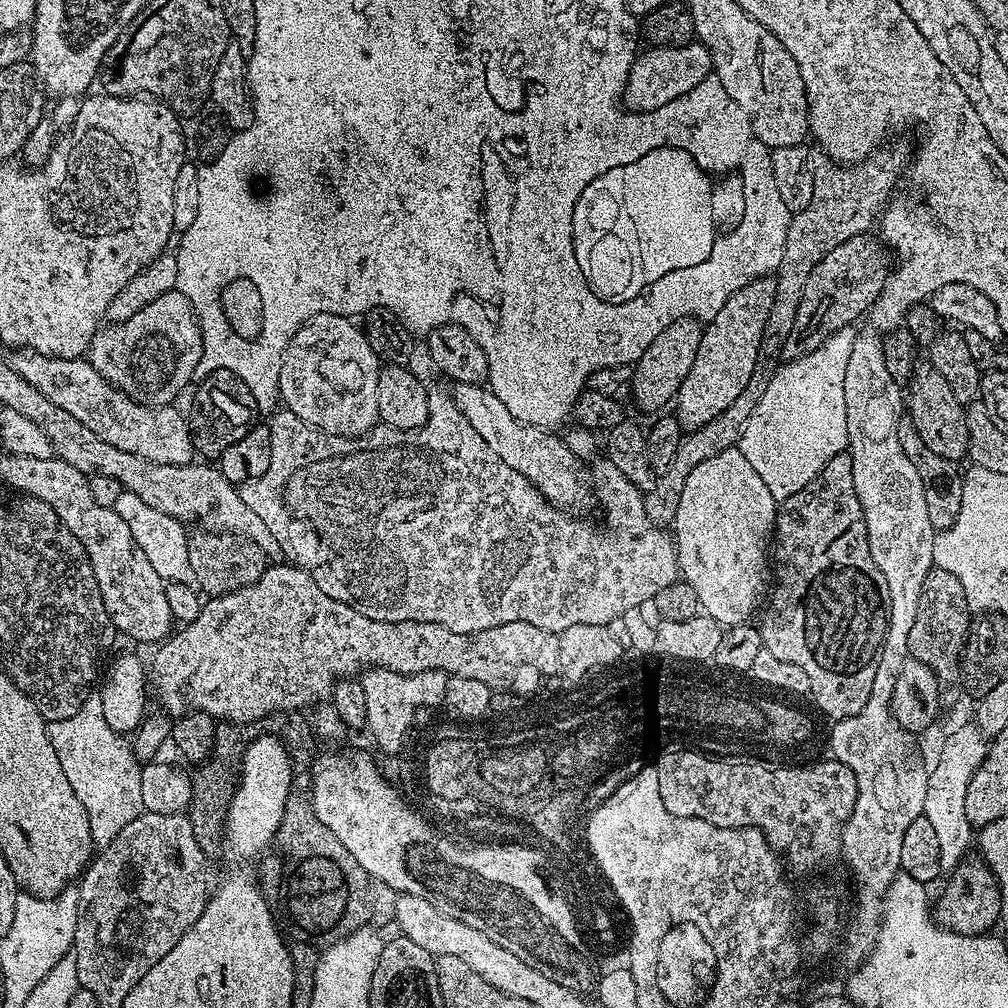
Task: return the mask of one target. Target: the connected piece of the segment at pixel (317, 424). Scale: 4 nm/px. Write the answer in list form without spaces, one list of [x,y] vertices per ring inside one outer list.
[[[323,312],[305,320],[286,346],[280,363],[280,400],[287,411],[298,414],[302,422],[335,436],[360,436],[375,428],[378,414],[378,374],[381,357],[370,346],[367,336],[347,316]]]

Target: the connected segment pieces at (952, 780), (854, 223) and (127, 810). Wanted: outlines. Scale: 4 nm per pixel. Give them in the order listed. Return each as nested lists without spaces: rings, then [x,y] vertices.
[[[976,730],[960,731],[947,737],[944,754],[935,758],[926,782],[926,800],[924,817],[934,829],[934,838],[938,838],[938,858],[941,869],[951,870],[960,865],[960,861],[969,855],[968,847],[974,844],[974,826],[966,818],[966,786],[970,778],[984,761],[989,741],[984,740]]]
[[[898,145],[893,152],[884,151],[877,151],[859,164],[847,166],[838,164],[823,154],[813,159],[814,198],[810,198],[810,206],[806,206],[806,210],[795,213],[789,222],[776,294],[760,343],[761,357],[781,355],[786,338],[790,335],[788,324],[792,325],[793,308],[796,307],[806,278],[810,278],[810,270],[814,270],[814,266],[818,266],[818,262],[822,262],[822,258],[834,250],[834,246],[842,246],[846,238],[865,235],[871,229],[868,227],[877,223],[882,209],[893,195],[892,187],[895,186],[896,179],[903,172],[905,175],[910,164],[910,148],[908,152],[906,145]]]
[[[96,694],[89,695],[84,705],[78,710],[78,714],[74,714],[70,718],[53,720],[47,725],[47,729],[50,742],[54,746],[54,754],[58,754],[62,774],[66,774],[66,782],[70,782],[74,794],[78,794],[78,802],[82,802],[82,806],[86,810],[93,837],[111,838],[117,836],[135,816],[141,815],[142,812],[140,802],[142,764],[136,759],[133,745],[129,741],[127,744],[124,741],[127,739],[121,733],[114,731],[106,722],[106,718],[102,714],[102,702],[99,695]]]

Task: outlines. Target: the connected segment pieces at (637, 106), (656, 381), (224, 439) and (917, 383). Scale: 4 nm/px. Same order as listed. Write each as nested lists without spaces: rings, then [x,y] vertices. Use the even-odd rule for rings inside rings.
[[[693,42],[686,46],[673,48],[657,48],[655,46],[641,51],[632,63],[628,81],[624,87],[623,103],[633,112],[649,112],[674,98],[682,98],[682,94],[697,91],[704,81],[713,75],[712,55],[706,46]]]
[[[682,318],[662,330],[662,334],[642,354],[634,365],[636,373],[632,376],[632,396],[642,411],[656,414],[675,401],[682,378],[686,378],[686,374],[690,374],[690,366],[694,366],[694,354],[698,354],[698,342],[702,342],[703,333],[701,321]]]
[[[213,368],[208,376],[196,388],[196,401],[192,404],[192,416],[190,415],[190,431],[195,451],[200,452],[201,457],[216,458],[227,444],[232,444],[241,430],[251,422],[256,412],[256,399],[254,394],[230,370],[225,368]],[[237,431],[237,432],[236,432]],[[236,432],[236,433],[232,433]],[[212,456],[212,457],[208,457]]]
[[[929,362],[917,363],[912,379],[906,385],[906,416],[911,420],[918,438],[922,438],[922,442],[926,442],[934,454],[953,462],[963,461],[967,457],[970,434],[965,405],[954,398],[949,383]]]

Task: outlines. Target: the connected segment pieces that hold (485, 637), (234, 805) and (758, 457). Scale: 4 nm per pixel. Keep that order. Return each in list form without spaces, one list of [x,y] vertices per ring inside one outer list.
[[[291,563],[276,564],[265,567],[264,572],[258,578],[258,582],[254,582],[245,588],[239,588],[233,592],[225,592],[223,596],[213,596],[205,599],[200,606],[200,612],[192,621],[185,623],[180,629],[167,637],[159,645],[160,648],[152,656],[152,668],[150,664],[150,684],[156,687],[156,692],[160,695],[160,700],[165,709],[172,714],[180,714],[185,710],[192,709],[197,712],[205,712],[210,714],[217,721],[230,722],[226,720],[256,720],[259,716],[264,716],[267,712],[274,712],[278,708],[288,708],[287,710],[300,710],[303,704],[313,705],[316,701],[327,697],[332,691],[332,685],[341,678],[351,677],[353,674],[359,673],[361,670],[367,669],[369,666],[379,666],[382,668],[391,668],[394,672],[431,672],[433,670],[443,670],[451,676],[459,676],[463,673],[465,676],[476,676],[480,680],[488,681],[488,684],[496,684],[500,687],[517,687],[521,691],[528,691],[536,687],[539,677],[546,672],[550,672],[555,667],[555,645],[547,636],[544,636],[546,630],[542,630],[538,626],[534,626],[530,622],[506,622],[502,626],[494,626],[486,630],[478,630],[477,632],[455,632],[449,628],[443,628],[437,624],[430,622],[422,622],[421,620],[406,620],[400,622],[392,622],[386,620],[375,620],[374,618],[366,618],[366,614],[362,614],[358,610],[354,610],[350,606],[346,606],[346,602],[338,602],[334,598],[330,598],[330,594],[325,594],[322,586],[318,586],[318,582],[314,582],[314,578],[310,578],[308,572],[302,571],[301,568],[293,566]]]
[[[260,736],[257,740],[252,740],[248,744],[248,749],[244,752],[244,761],[240,764],[240,785],[236,788],[236,793],[230,796],[226,804],[226,836],[232,843],[233,853],[258,854],[260,845],[263,845],[267,836],[274,835],[281,822],[283,809],[286,806],[288,797],[288,787],[294,778],[292,770],[292,760],[289,749],[285,741],[279,736]]]
[[[849,326],[838,330],[818,350],[796,360],[788,360],[768,380],[764,393],[756,400],[748,421],[740,428],[738,447],[740,453],[754,466],[758,478],[766,482],[766,490],[778,502],[790,498],[790,494],[798,494],[802,486],[806,486],[824,469],[830,458],[848,447],[848,426],[850,409],[846,406],[846,366],[850,363],[850,350],[854,350],[857,329]]]

